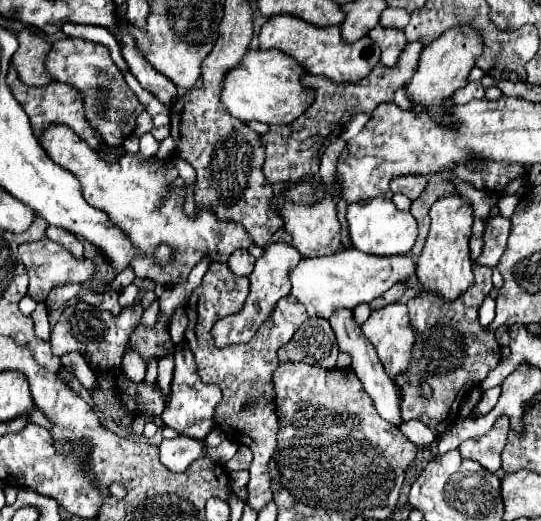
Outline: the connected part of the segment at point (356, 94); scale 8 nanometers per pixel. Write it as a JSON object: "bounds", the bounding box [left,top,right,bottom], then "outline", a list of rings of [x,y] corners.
{"bounds":[260,43,422,183],"outline":[[[408,43],[396,67],[386,67],[378,63],[368,77],[364,77],[354,85],[336,85],[326,77],[306,75],[306,87],[312,89],[316,95],[314,103],[292,125],[270,127],[270,131],[260,137],[266,149],[266,159],[262,167],[266,179],[270,183],[288,183],[318,173],[320,159],[326,147],[334,143],[342,133],[342,123],[346,123],[354,113],[372,113],[382,101],[392,101],[394,91],[406,85],[408,79],[412,77],[420,51],[422,51],[422,43]]]}

